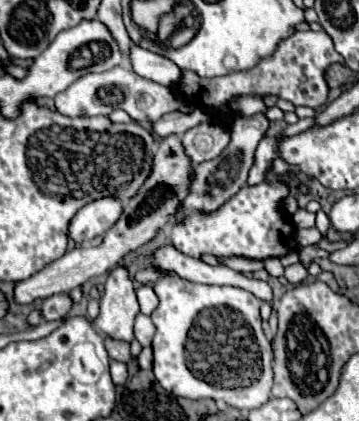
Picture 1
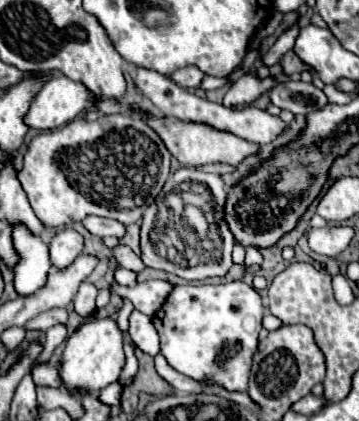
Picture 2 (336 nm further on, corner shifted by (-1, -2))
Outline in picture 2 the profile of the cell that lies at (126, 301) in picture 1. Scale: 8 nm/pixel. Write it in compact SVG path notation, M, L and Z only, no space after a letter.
M111 318L103 320L91 320L83 322L79 330L75 330L65 344L65 350L61 354L61 368L59 376L63 382L63 388L69 394L91 394L95 396L99 390L109 386L111 382L117 382L121 370L125 364L123 354L123 334L117 328L117 322Z

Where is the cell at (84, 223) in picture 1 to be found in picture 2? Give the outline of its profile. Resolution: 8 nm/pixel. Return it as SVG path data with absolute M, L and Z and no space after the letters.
M71 228L59 230L55 238L49 242L51 264L59 270L65 270L81 252L83 252L83 238L79 236L79 232Z

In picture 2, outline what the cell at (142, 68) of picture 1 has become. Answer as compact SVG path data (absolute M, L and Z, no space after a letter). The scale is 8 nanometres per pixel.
M187 66L187 68L171 74L171 80L175 84L179 84L181 88L187 88L187 90L197 90L203 78L205 78L205 74L197 66Z

